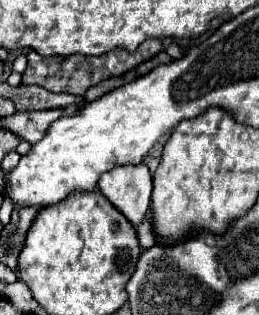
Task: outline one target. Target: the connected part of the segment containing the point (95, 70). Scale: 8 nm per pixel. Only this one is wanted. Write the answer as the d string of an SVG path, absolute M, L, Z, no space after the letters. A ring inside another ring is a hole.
M157 38L145 40L143 42L143 52L141 52L141 48L135 50L135 52L117 48L117 50L111 50L107 54L101 54L101 56L71 54L71 56L49 56L49 58L41 60L41 54L31 50L27 54L29 64L27 64L27 70L23 72L23 84L37 84L37 86L47 88L49 92L67 92L67 94L83 96L91 86L95 86L95 84L99 84L99 82L103 82L107 78L121 76L121 74L137 68L141 62L153 58L159 50L161 50L161 40L157 40Z

